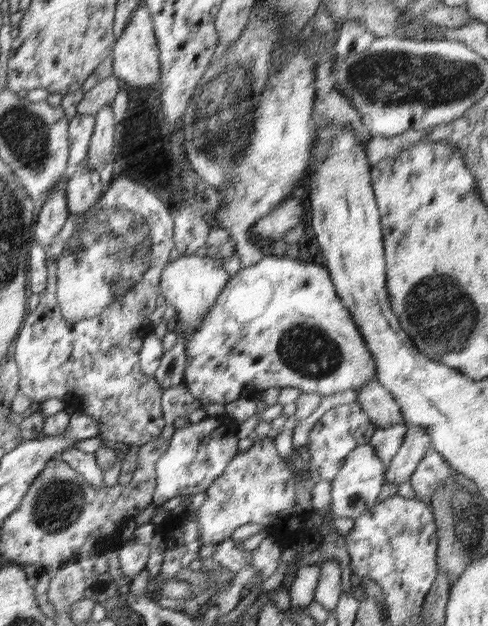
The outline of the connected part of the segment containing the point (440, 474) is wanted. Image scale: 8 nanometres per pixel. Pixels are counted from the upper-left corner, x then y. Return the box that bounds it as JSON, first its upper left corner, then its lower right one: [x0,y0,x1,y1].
[410,446,453,499]

